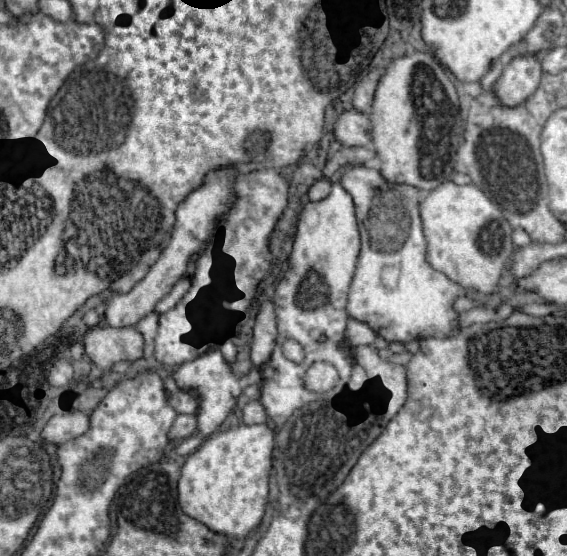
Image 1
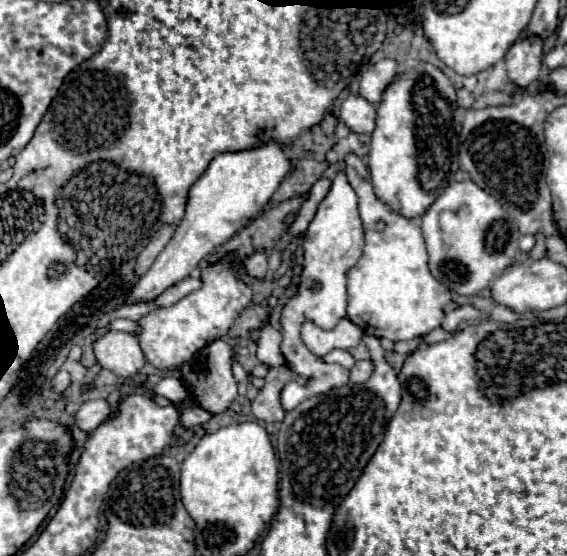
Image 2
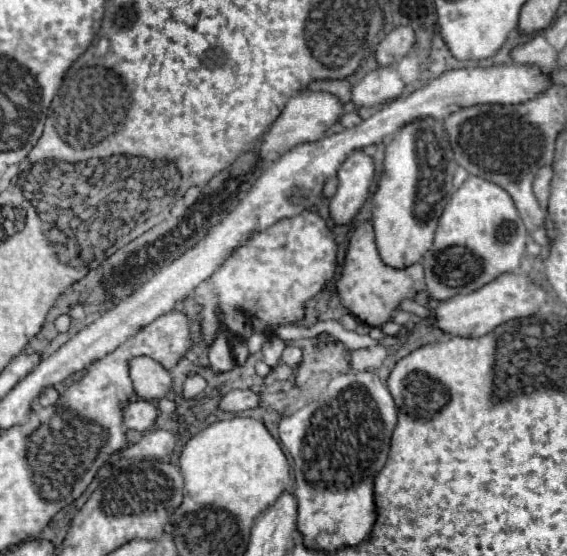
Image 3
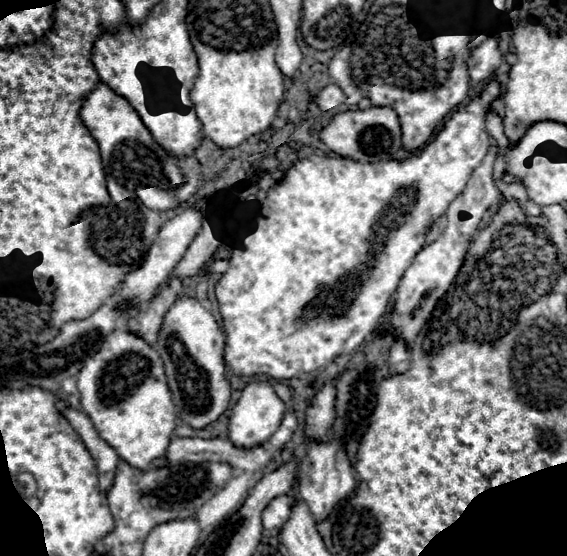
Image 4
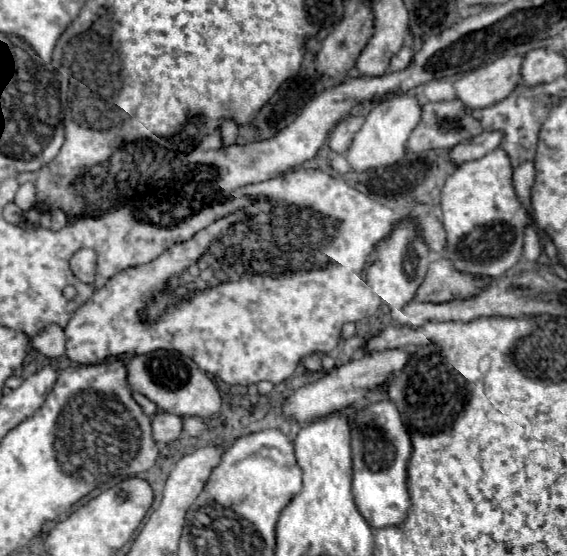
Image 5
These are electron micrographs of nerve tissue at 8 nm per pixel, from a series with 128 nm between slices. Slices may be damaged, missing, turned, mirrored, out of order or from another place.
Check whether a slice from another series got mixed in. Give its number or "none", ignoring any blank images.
none

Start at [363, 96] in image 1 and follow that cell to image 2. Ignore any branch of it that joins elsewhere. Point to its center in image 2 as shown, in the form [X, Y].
[381, 75]

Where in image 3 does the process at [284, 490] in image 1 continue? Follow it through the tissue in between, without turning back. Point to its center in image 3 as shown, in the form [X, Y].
[340, 443]

